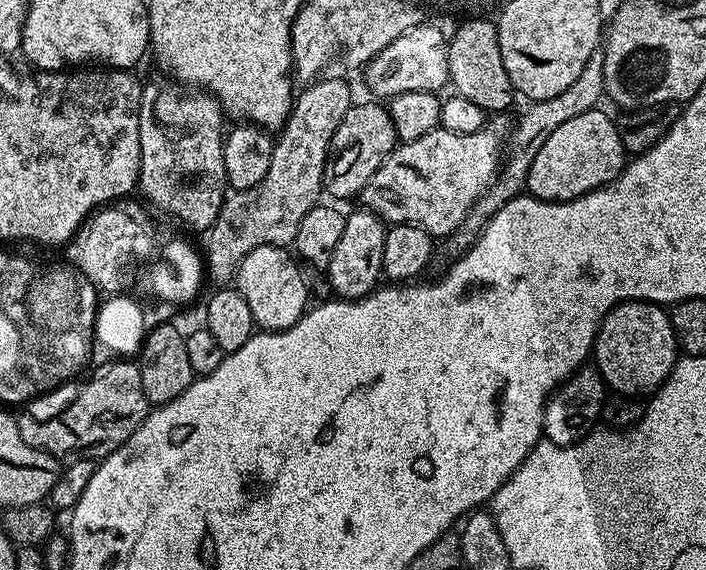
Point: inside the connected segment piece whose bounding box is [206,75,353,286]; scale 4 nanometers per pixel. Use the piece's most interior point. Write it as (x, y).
(270, 213)

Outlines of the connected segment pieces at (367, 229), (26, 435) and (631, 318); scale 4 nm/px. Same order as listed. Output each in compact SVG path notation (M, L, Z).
M348 212L342 226L342 239L334 249L330 258L326 275L328 284L333 288L335 295L342 300L360 300L376 291L382 280L384 267L382 266L382 250L386 247L388 228L375 212Z
M128 358L113 360L113 364L102 365L89 380L81 379L79 382L61 384L59 388L25 403L16 416L16 425L22 434L22 442L30 442L30 446L48 452L64 462L99 461L114 449L121 448L134 434L134 430L138 430L138 426L146 419L150 405L142 386L139 363Z
M648 300L616 304L606 313L596 332L594 367L605 385L621 397L640 398L643 392L655 393L672 372L677 359L678 345L671 315L661 305Z

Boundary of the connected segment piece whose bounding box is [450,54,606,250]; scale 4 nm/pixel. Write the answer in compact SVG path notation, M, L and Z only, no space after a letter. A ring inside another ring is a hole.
M597 54L590 58L590 62L586 62L586 70L582 70L578 82L573 82L569 88L562 90L562 94L558 94L549 100L537 100L529 103L527 105L528 109L521 114L520 121L517 124L515 121L514 127L511 129L502 171L497 175L492 187L476 201L472 211L468 213L462 225L463 230L452 233L451 243L456 243L457 249L460 250L467 248L474 239L473 234L479 233L480 229L491 220L492 215L507 200L512 200L525 191L530 162L534 162L534 154L538 154L538 150L542 150L542 142L546 142L546 138L550 138L550 134L554 134L554 130L558 130L558 126L562 126L562 122L570 122L570 118L574 118L583 112L589 112L590 109L597 107L601 103L599 100L603 101L605 96L604 57ZM465 230L472 233L464 232Z

